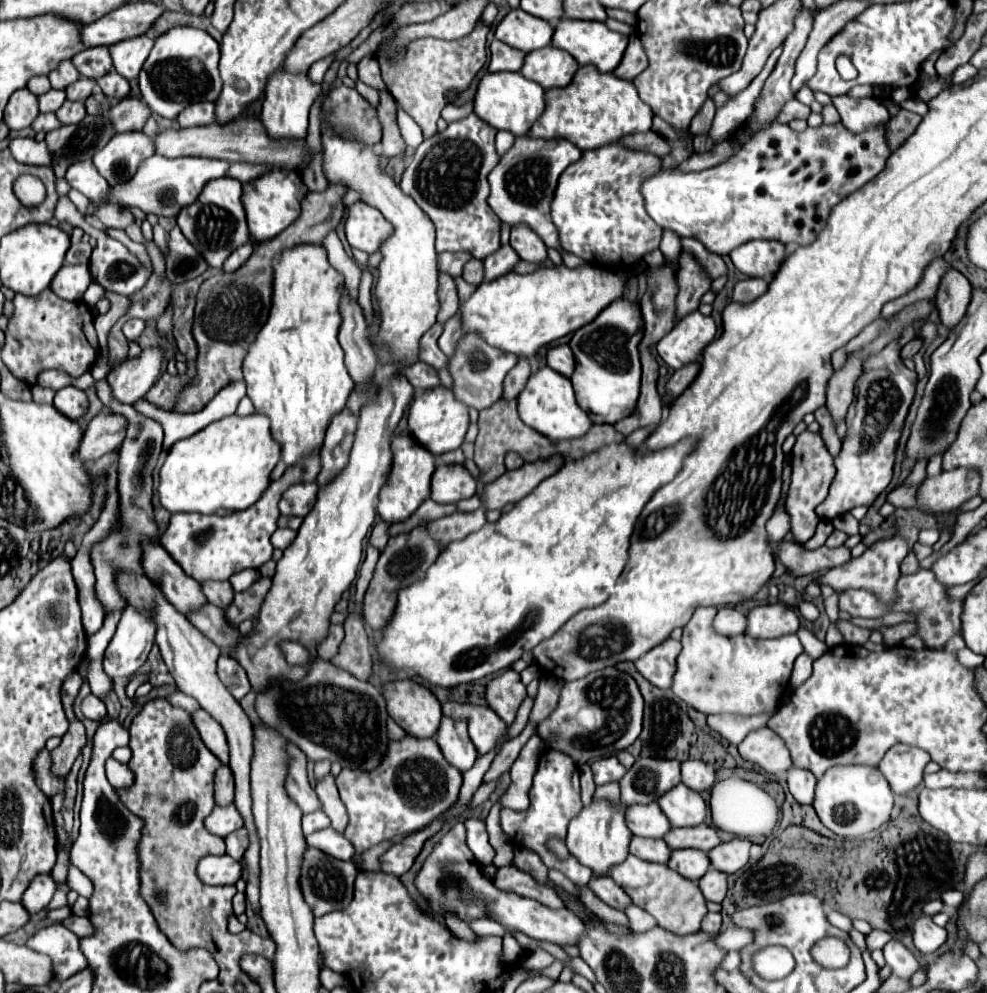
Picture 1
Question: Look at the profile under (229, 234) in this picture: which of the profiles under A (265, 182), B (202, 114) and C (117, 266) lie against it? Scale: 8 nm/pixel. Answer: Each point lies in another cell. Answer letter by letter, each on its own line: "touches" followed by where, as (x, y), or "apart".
A: touches (245, 214)
B: apart
C: apart

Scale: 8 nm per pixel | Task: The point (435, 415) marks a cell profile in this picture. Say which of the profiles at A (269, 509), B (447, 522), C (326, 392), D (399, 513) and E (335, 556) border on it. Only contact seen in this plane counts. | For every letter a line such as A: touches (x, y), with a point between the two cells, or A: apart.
A: apart
B: apart
C: apart
D: touches (422, 445)
E: touches (411, 400)

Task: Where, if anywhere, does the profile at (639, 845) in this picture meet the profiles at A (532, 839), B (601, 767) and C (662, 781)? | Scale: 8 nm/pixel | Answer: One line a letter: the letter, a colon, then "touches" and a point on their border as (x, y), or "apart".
A: apart
B: apart
C: apart

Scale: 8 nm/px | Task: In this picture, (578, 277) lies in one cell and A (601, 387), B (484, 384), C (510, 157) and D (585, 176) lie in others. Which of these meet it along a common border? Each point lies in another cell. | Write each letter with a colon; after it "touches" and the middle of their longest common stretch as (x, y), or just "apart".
A: touches (596, 315)
B: touches (491, 344)
C: touches (573, 267)
D: touches (605, 266)

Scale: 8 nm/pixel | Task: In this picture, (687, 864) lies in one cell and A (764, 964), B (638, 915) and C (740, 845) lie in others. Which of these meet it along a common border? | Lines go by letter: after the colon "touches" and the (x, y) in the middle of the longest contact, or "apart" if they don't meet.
A: apart
B: apart
C: touches (708, 859)

